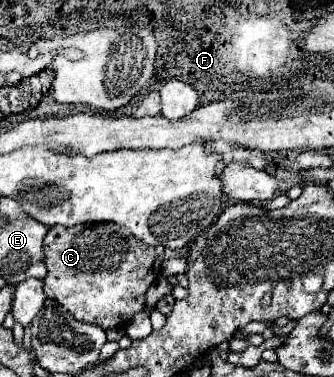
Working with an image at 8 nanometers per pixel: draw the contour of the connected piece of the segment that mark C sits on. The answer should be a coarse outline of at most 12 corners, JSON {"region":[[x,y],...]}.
{"region":[[115,223],[53,225],[45,293],[103,329],[145,309],[161,275]]}

